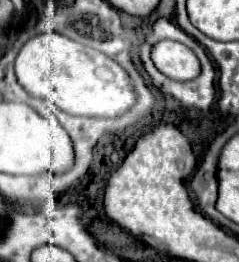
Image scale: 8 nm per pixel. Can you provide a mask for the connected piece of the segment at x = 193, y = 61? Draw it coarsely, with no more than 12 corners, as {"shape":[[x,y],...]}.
{"shape":[[172,39],[158,41],[150,59],[176,81],[200,73],[192,49]]}

